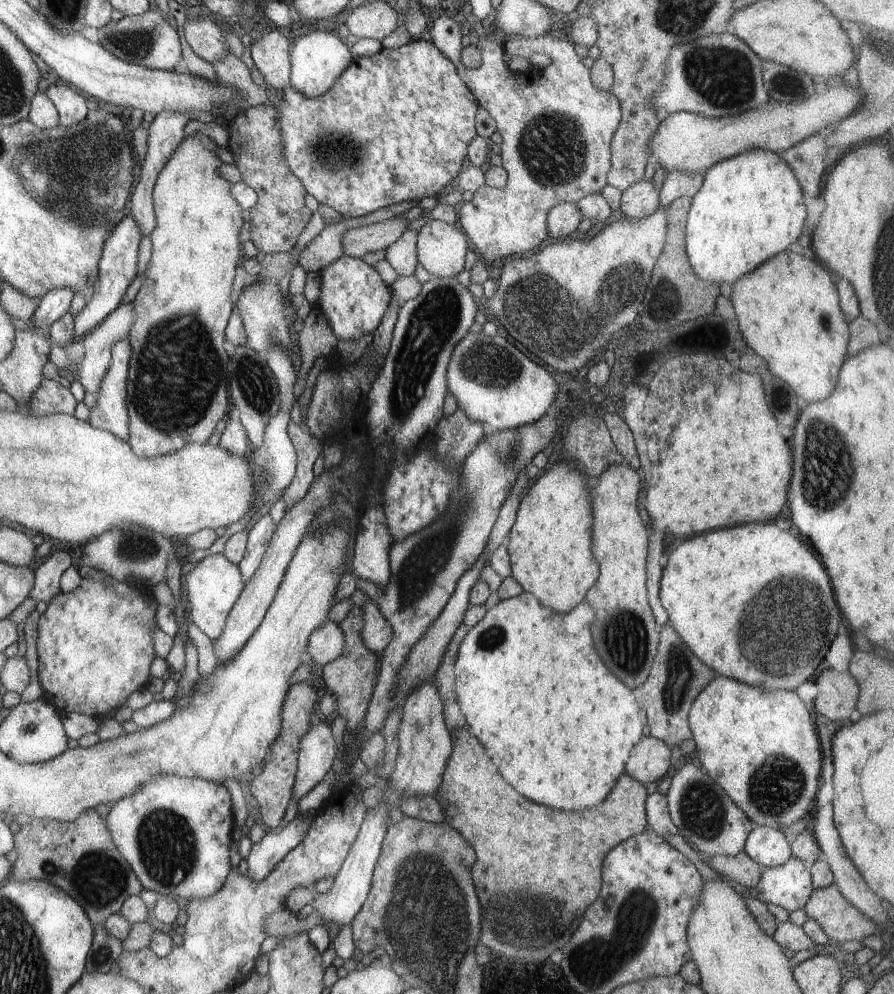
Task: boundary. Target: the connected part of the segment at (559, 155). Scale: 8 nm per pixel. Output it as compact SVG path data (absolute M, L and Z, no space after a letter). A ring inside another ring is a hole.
M435 17L435 20L430 18L429 25L429 32L431 34L430 42L449 61L455 64L459 79L464 82L464 86L471 92L471 95L475 98L476 104L481 106L484 110L487 110L489 116L493 118L496 132L499 133L499 136L501 137L501 146L499 146L501 154L499 154L499 156L501 157L501 167L506 173L505 185L499 189L487 187L486 185L479 186L479 189L473 192L473 198L471 198L469 202L465 202L465 204L459 208L459 212L457 212L457 222L459 222L463 232L465 232L467 238L469 238L473 243L473 246L475 246L478 257L489 266L496 258L506 257L507 255L513 255L514 253L523 253L525 250L533 249L535 246L542 246L549 240L546 216L549 210L553 206L556 206L560 201L568 201L576 204L582 197L585 197L590 193L597 193L598 191L601 191L603 186L606 186L606 175L610 170L610 141L613 132L617 129L618 123L620 122L620 107L617 98L615 98L613 94L610 94L609 91L599 91L591 85L590 70L583 66L581 59L579 56L576 56L573 51L574 46L569 40L563 41L559 40L559 38L551 38L549 35L539 36L537 40L549 40L549 46L555 46L555 52L558 54L555 54L555 59L552 60L547 70L542 69L538 74L531 74L529 71L520 73L509 70L508 65L502 60L502 54L504 53L503 43L499 44L497 40L490 40L489 37L479 38L475 46L479 50L482 62L478 68L467 69L458 62L458 57L453 57L453 52L449 52L449 48L447 48L447 36L443 34L443 38L441 38L439 28L437 28L437 18Z

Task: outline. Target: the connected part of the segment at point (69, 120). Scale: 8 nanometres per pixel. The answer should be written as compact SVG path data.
M51 84L47 88L47 98L58 115L58 125L69 128L71 124L78 124L86 118L88 114L85 100L76 94L72 86L61 86L61 84Z

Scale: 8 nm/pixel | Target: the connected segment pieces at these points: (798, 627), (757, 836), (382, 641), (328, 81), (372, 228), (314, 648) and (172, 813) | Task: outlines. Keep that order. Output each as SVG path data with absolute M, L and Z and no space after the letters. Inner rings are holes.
M773 521L708 531L687 538L669 554L667 565L662 568L659 603L667 614L667 624L715 676L749 687L795 691L799 685L814 678L817 664L824 658L839 626L839 610L833 602L827 574L817 560L809 545L797 533L780 530ZM737 662L739 672L731 676Z
M765 826L748 833L742 850L762 868L780 866L792 857L782 831Z
M371 598L359 608L362 613L362 627L360 628L362 646L368 652L381 653L390 641L390 627Z
M309 30L291 40L289 86L307 97L317 97L327 91L337 76L353 61L349 48L341 42L335 31Z
M399 215L347 230L341 240L342 252L354 258L361 258L362 254L387 248L403 234L407 224L405 218Z
M325 620L309 634L304 647L305 660L317 668L323 666L339 656L343 644L339 628L333 622Z
M159 775L109 804L104 824L113 846L129 864L143 889L160 897L203 899L221 888L230 870L228 845L235 827L231 806L230 795L221 783L198 777Z

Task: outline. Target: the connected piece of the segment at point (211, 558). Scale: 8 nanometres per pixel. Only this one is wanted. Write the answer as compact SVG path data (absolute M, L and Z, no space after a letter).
M220 553L209 554L196 563L185 575L185 592L189 602L188 618L189 622L213 641L222 632L224 621L243 590L244 583L237 566L228 562Z

